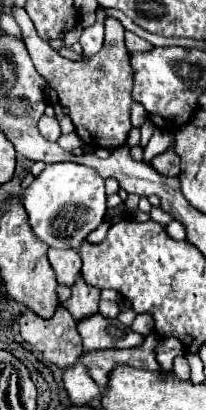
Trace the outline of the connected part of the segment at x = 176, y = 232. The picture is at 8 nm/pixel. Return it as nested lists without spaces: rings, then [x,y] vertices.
[[[172,221],[170,225],[166,225],[166,233],[168,233],[172,239],[176,239],[176,241],[186,239],[186,227],[184,227],[182,223],[178,223],[178,221]]]

